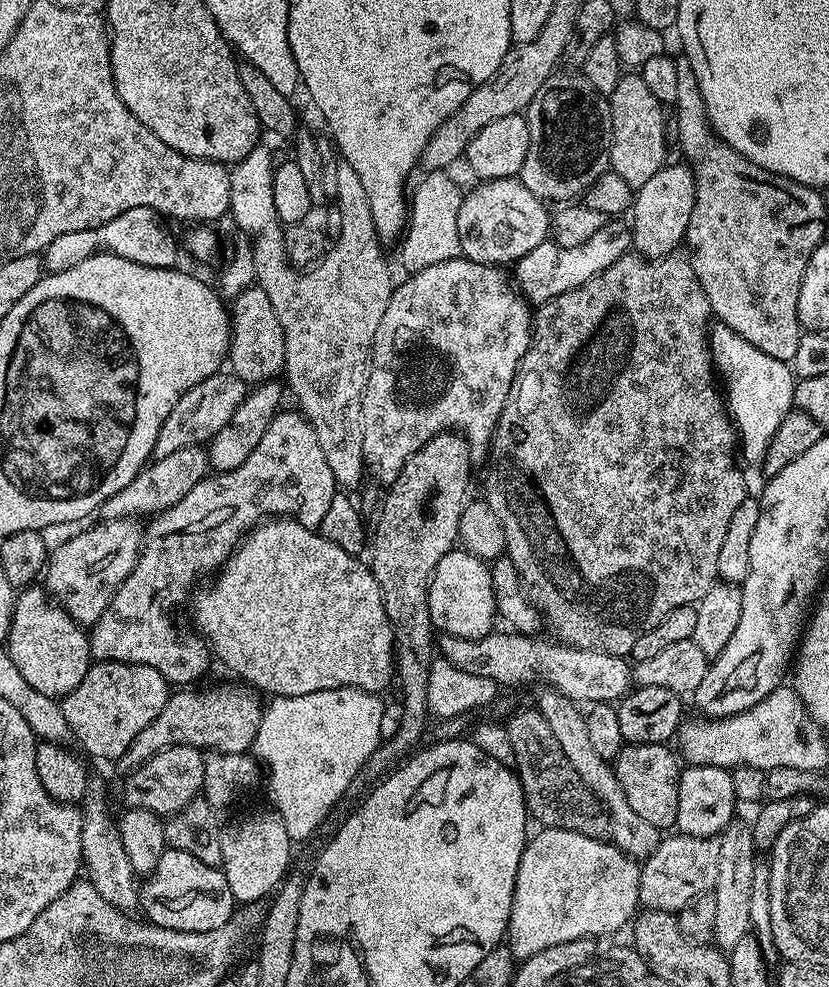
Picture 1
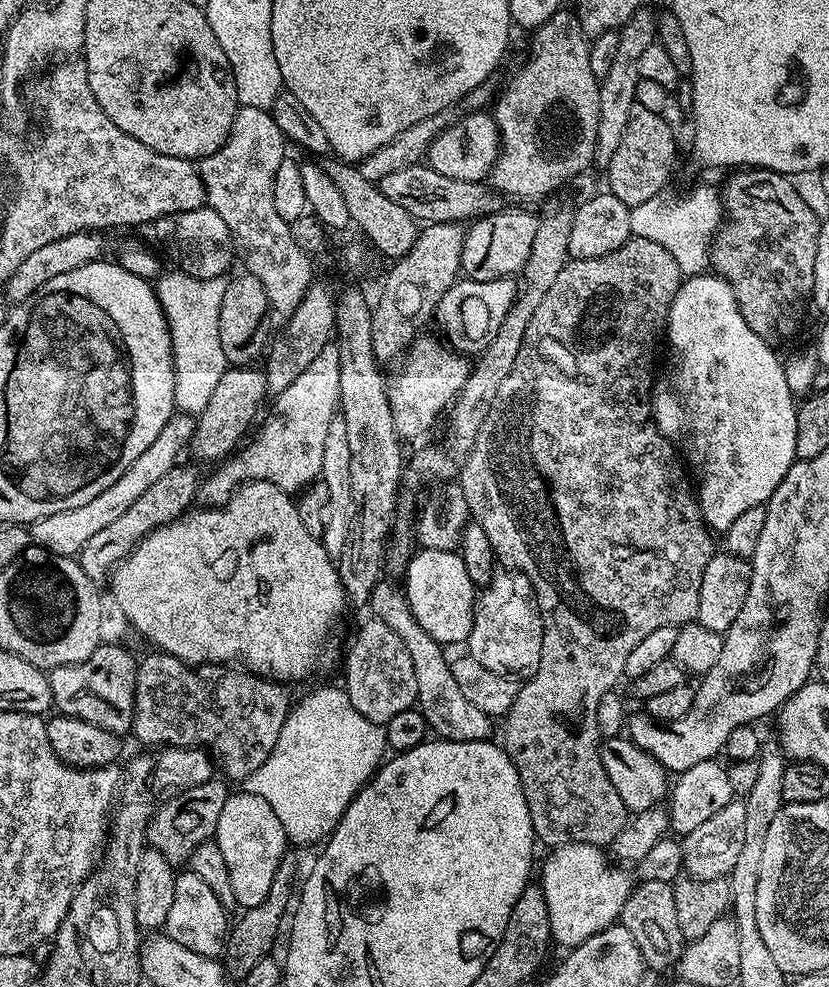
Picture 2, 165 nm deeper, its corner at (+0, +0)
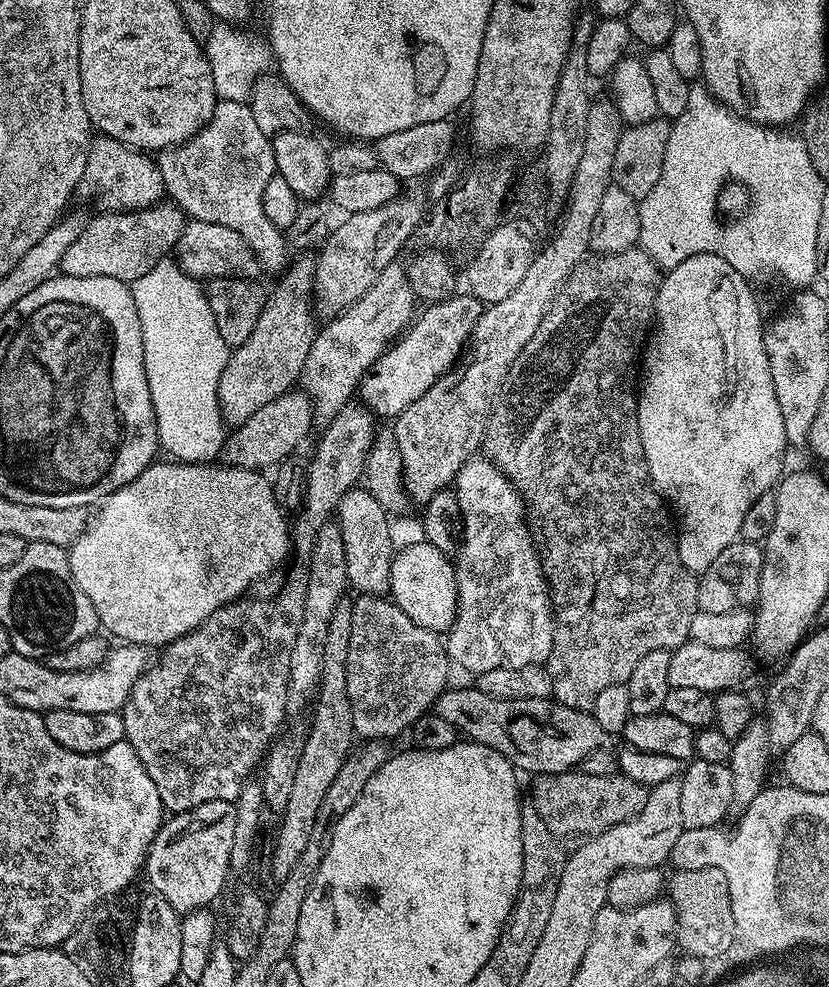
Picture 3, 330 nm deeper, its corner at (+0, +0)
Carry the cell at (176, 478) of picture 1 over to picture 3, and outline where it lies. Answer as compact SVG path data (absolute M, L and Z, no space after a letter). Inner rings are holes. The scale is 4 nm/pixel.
M293 259L277 279L281 280L267 293L262 315L254 326L254 334L250 334L242 346L231 349L226 370L222 370L222 378L218 378L218 402L225 425L235 426L246 422L246 418L250 418L250 414L255 414L261 406L266 406L266 402L274 402L274 398L293 391L295 384L292 383L295 380L297 383L303 377L306 358L318 331L318 317L314 311L315 275L315 259Z

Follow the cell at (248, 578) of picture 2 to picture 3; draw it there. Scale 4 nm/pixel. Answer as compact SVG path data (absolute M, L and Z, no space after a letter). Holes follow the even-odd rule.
M216 462L210 464L160 463L152 463L146 470L142 470L142 474L138 474L138 478L134 478L134 482L105 496L99 507L95 509L97 510L96 516L94 512L84 532L67 549L70 574L82 590L82 594L90 598L96 611L99 627L105 633L113 632L118 638L117 641L141 646L153 646L152 644L167 646L173 640L187 636L199 624L204 624L206 618L214 614L214 610L218 610L223 604L228 604L232 600L239 600L245 595L251 589L248 587L251 586L252 580L260 580L263 576L270 575L284 559L287 561L290 556L290 520L289 517L284 517L287 515L285 509L281 508L276 500L272 480L264 477L267 475L263 471L250 468L229 468Z

